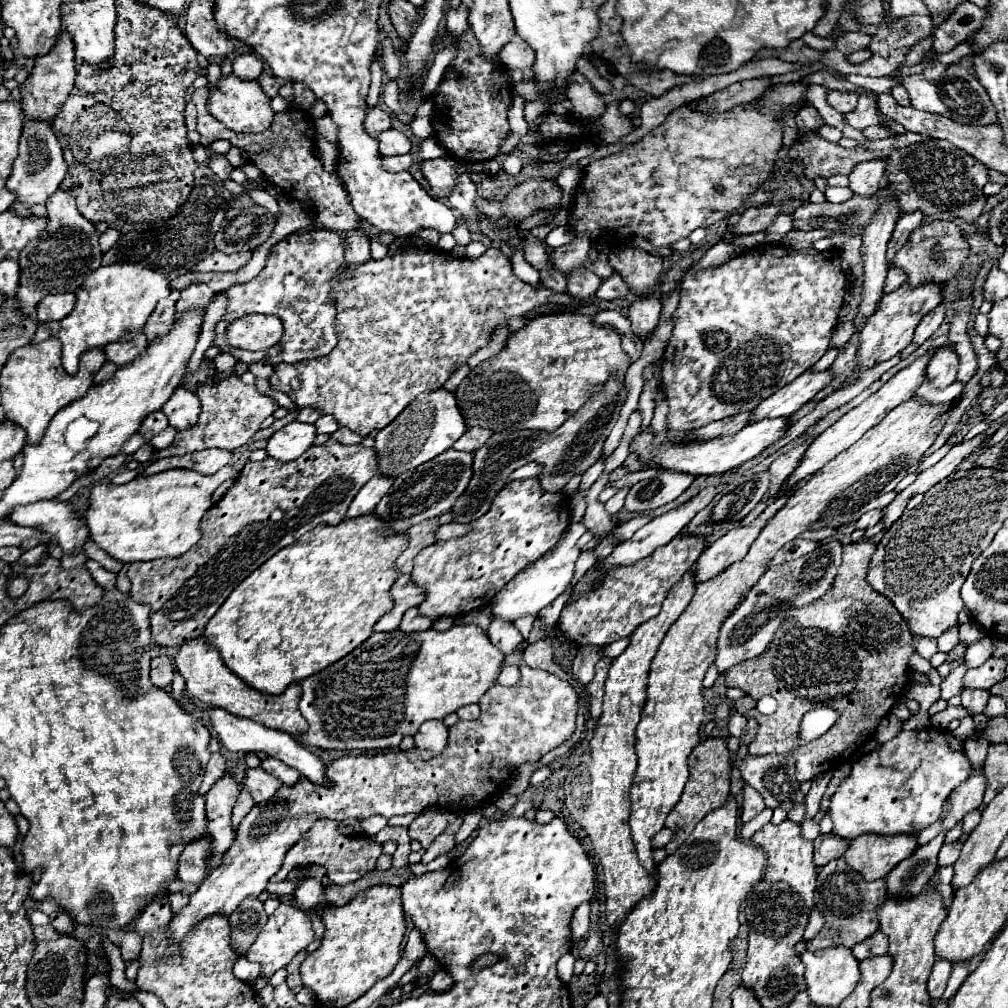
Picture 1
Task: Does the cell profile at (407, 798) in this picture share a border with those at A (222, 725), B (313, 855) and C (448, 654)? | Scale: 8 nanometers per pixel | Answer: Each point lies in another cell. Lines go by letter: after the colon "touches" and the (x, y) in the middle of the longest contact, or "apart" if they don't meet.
A: touches (320, 783)
B: touches (297, 842)
C: touches (378, 748)

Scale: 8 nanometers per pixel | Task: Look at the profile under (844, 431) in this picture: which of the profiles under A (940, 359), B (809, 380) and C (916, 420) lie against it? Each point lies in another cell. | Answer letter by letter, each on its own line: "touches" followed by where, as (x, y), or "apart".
A: touches (927, 363)
B: apart
C: touches (853, 444)

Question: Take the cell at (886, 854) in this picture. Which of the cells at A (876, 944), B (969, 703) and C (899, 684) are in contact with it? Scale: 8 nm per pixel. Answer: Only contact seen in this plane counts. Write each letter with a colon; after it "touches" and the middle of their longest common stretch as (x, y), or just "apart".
A: apart
B: apart
C: apart

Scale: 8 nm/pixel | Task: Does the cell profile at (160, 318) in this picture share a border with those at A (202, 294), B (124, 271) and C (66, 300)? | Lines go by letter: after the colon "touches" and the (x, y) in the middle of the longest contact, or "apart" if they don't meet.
A: touches (175, 304)
B: touches (155, 307)
C: apart

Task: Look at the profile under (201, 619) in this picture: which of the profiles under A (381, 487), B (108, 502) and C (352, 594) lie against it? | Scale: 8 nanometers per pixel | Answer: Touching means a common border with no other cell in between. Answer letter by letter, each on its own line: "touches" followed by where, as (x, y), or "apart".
A: touches (357, 493)
B: touches (186, 551)
C: touches (265, 561)

